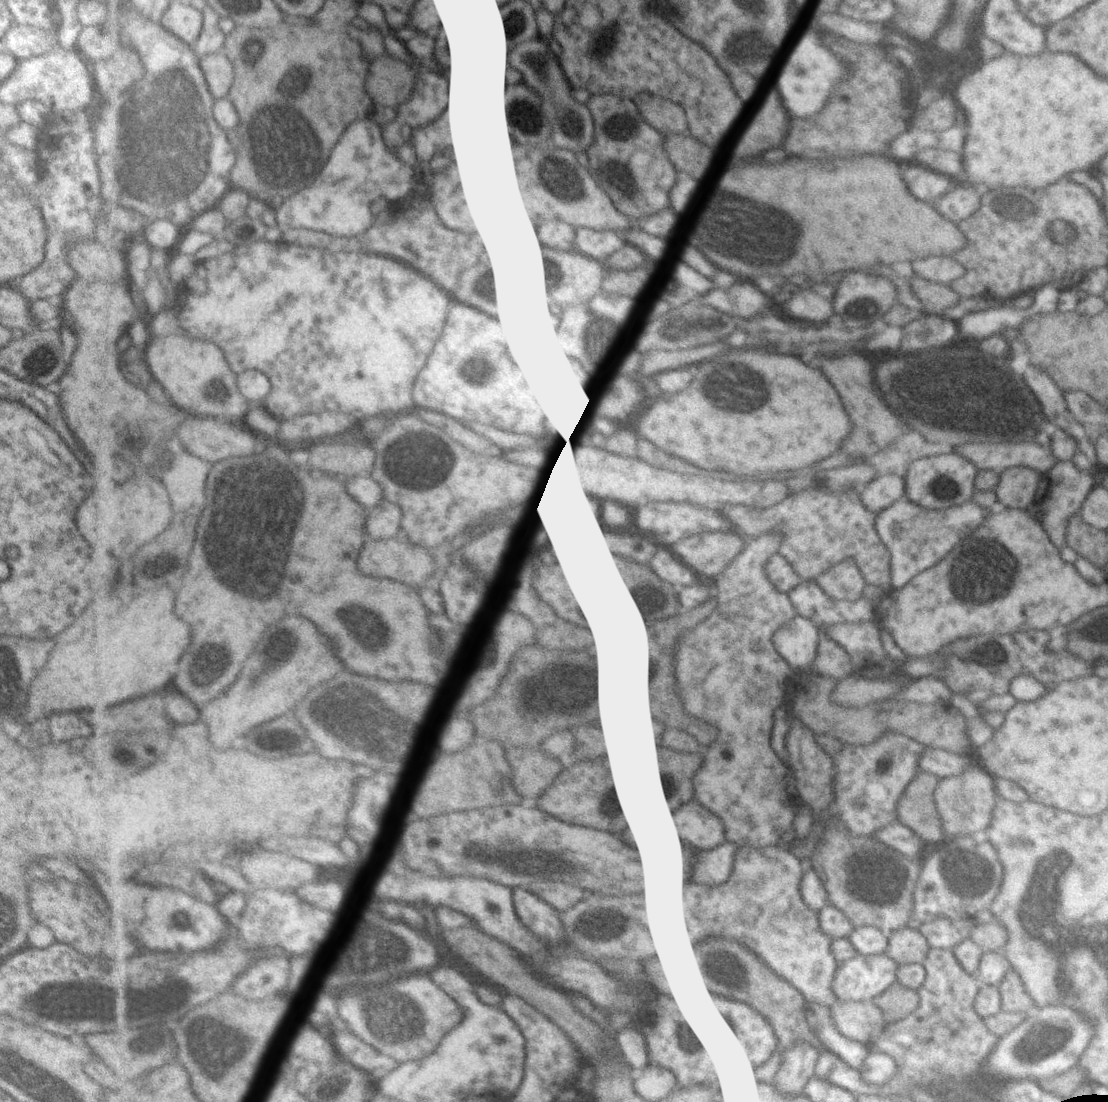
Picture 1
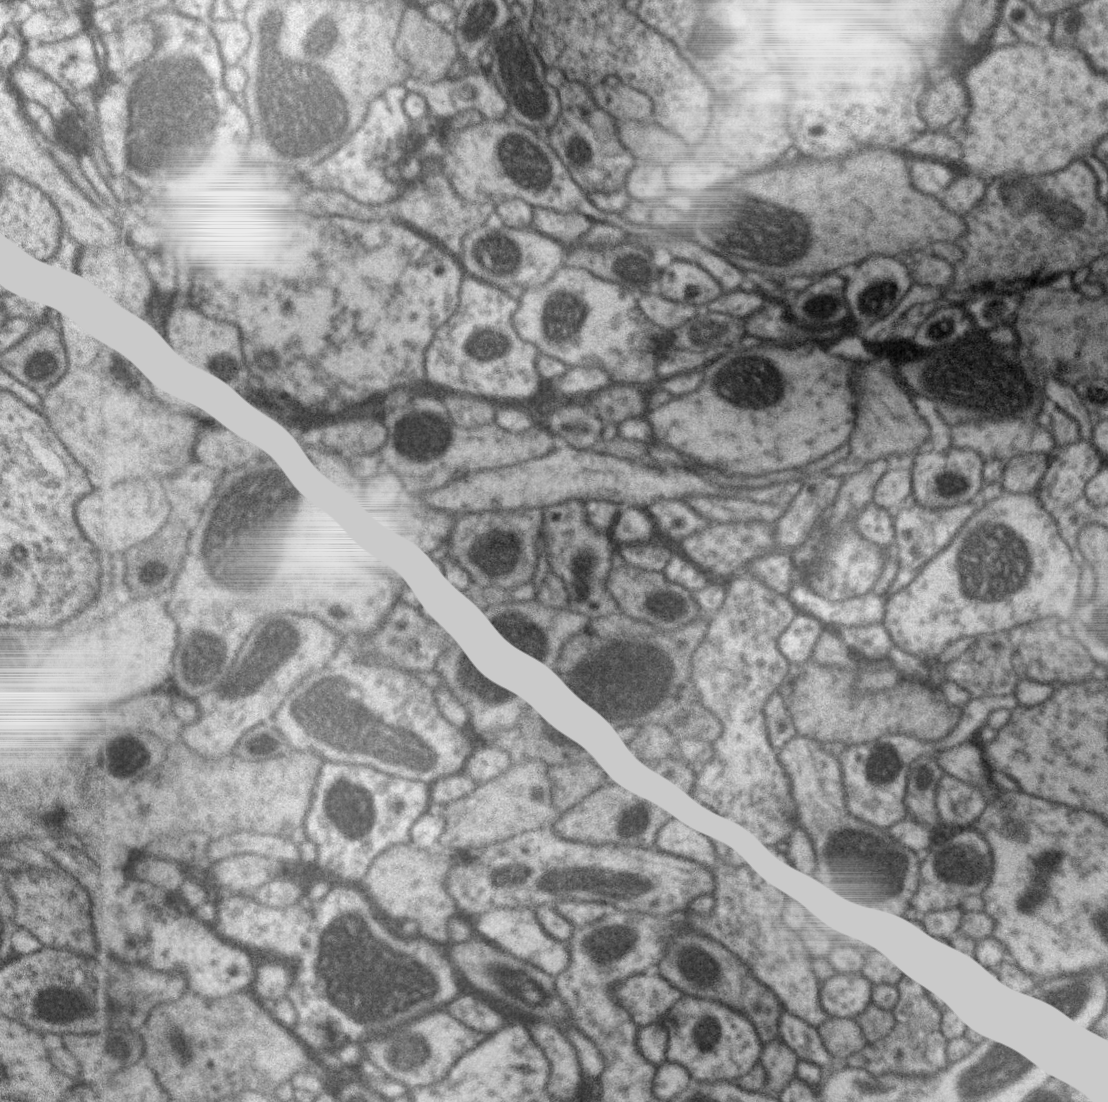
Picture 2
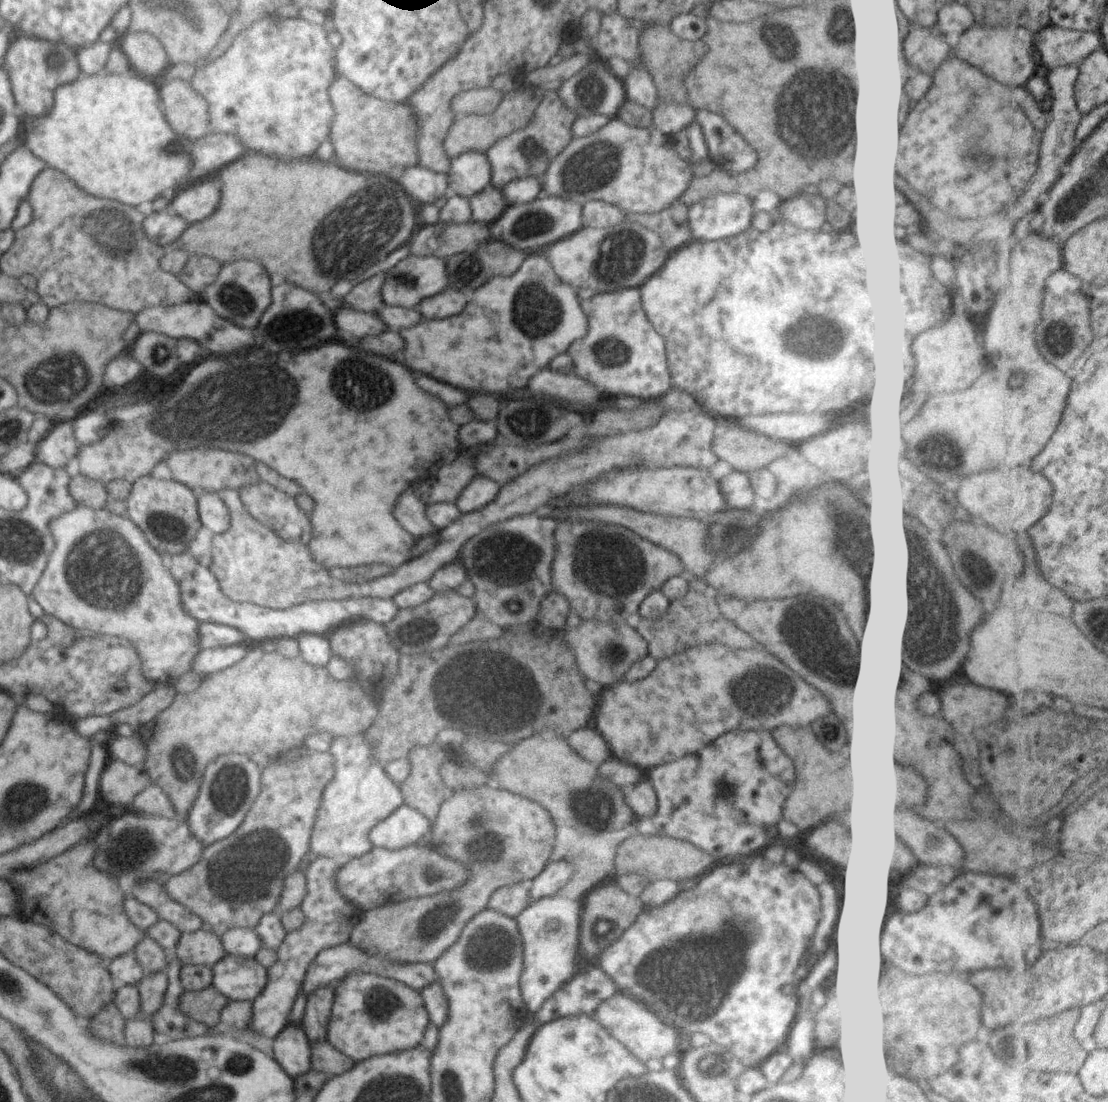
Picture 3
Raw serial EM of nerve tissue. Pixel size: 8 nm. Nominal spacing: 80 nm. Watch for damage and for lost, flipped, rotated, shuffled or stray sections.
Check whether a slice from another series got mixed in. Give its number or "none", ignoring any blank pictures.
none

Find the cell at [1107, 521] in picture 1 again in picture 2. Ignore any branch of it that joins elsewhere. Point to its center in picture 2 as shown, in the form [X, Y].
[1104, 489]

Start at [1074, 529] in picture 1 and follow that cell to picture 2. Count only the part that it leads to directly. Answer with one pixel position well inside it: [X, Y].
[1101, 551]

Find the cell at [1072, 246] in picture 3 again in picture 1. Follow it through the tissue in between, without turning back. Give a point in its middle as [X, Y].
[5, 238]

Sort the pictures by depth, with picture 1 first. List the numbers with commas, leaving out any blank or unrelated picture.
1, 2, 3

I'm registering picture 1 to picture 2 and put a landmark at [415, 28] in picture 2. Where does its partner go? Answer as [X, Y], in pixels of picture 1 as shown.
[383, 62]

